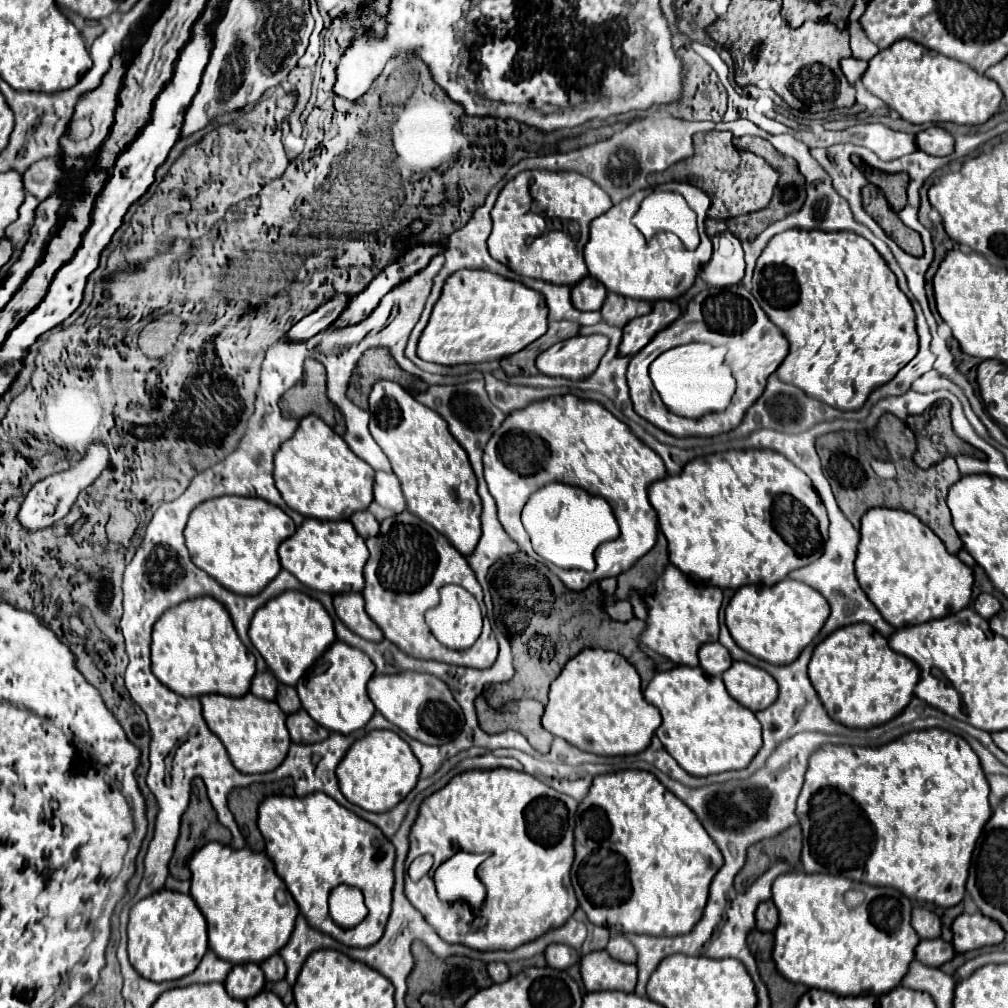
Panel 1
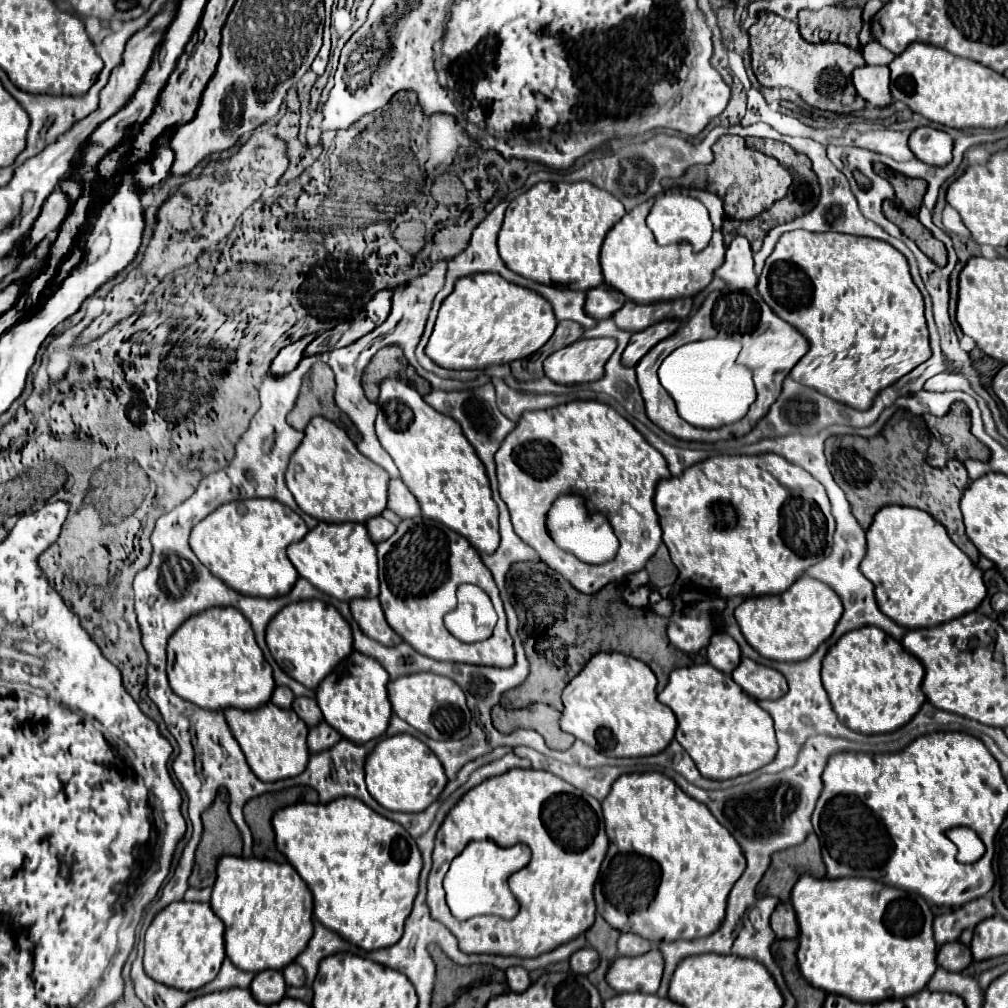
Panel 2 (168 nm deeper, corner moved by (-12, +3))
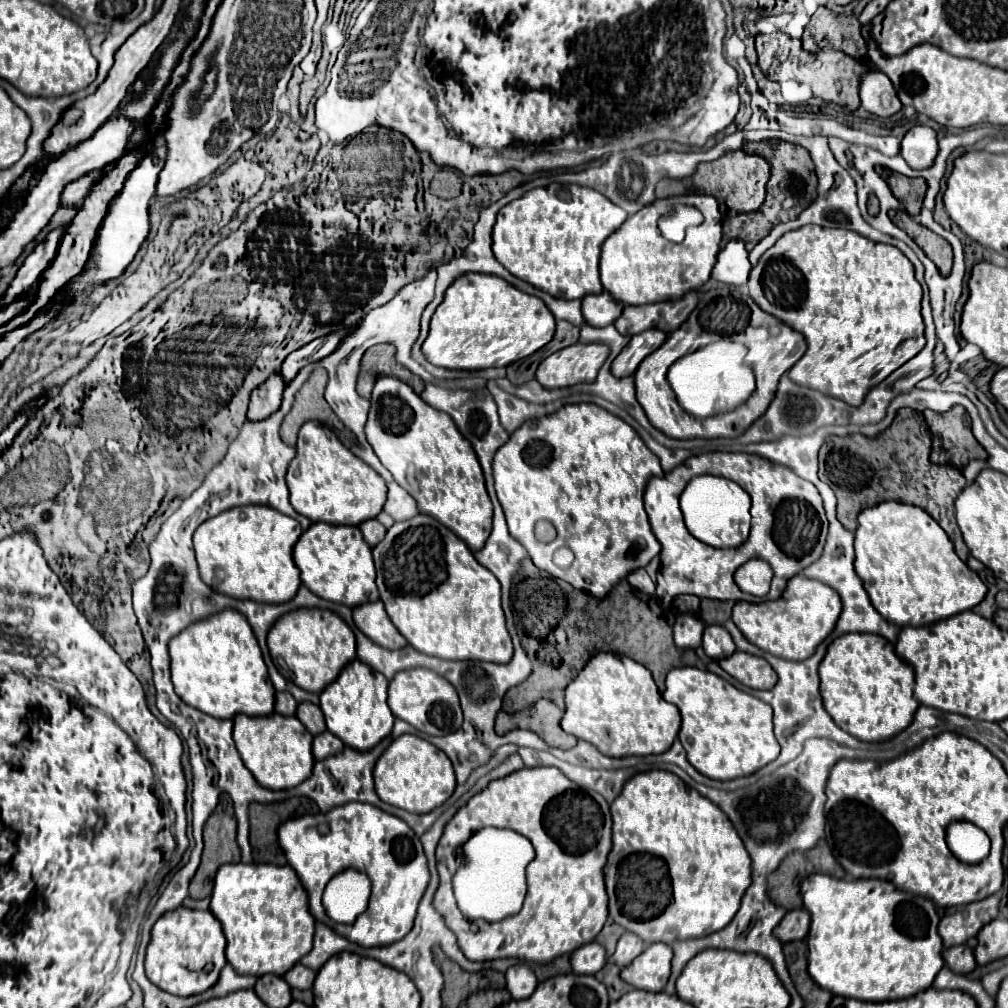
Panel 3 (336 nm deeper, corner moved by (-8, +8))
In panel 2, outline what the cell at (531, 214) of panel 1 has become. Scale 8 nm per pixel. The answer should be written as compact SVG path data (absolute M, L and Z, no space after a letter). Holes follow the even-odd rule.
M537 183L509 203L497 247L503 263L549 287L589 291L603 283L599 251L607 231L625 215L623 203L611 193L587 183Z

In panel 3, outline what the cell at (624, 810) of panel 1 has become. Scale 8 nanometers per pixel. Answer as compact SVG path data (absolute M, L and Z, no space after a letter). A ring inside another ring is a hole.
M665 770L639 772L611 802L613 850L605 866L609 916L647 944L707 936L729 924L751 880L751 860L729 818Z

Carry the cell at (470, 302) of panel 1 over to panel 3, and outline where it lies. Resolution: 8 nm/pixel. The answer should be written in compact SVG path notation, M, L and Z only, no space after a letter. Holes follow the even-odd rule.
M465 274L447 288L443 302L437 306L431 318L429 336L423 344L423 352L431 364L449 370L481 370L491 366L507 366L519 358L533 354L553 338L553 332L555 318L545 302L537 296L529 296L493 274Z

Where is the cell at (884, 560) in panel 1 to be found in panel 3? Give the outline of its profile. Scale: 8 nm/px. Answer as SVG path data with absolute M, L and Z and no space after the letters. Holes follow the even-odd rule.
M881 502L877 504L875 508L867 508L861 512L859 516L859 528L855 532L855 570L859 574L859 578L863 580L863 586L871 598L871 604L875 606L875 610L889 622L897 624L897 626L927 626L927 624L933 624L937 620L943 620L943 618L949 618L949 616L955 616L959 612L965 612L965 610L971 610L973 606L977 606L983 598L985 598L985 592L987 592L987 586L981 582L981 578L977 576L977 572L973 572L953 550L953 544L949 540L949 536L945 534L945 530L919 506L913 506L913 504L905 504L905 502Z

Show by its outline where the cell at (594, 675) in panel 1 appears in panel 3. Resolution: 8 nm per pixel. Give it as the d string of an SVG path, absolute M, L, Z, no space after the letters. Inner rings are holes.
M607 652L593 656L573 678L565 688L565 704L561 728L615 758L661 754L671 748L681 726L679 710L661 698L651 672L627 656Z

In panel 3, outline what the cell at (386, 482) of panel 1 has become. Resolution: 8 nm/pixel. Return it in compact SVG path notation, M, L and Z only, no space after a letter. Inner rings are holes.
M389 482L389 496L387 496L387 502L385 502L385 508L383 510L395 522L409 520L409 518L413 518L413 516L419 514L413 496L405 488L401 488L397 482Z

